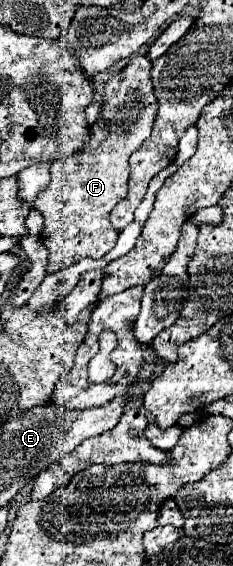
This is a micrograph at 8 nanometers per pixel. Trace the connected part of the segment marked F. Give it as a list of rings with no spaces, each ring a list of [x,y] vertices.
[[[135,54],[121,72],[113,74],[113,78],[105,86],[107,104],[103,104],[103,112],[101,112],[99,120],[91,126],[91,142],[87,142],[87,148],[83,152],[71,156],[71,160],[59,160],[59,162],[51,164],[51,168],[49,168],[51,184],[49,184],[47,192],[43,192],[43,196],[39,196],[39,200],[35,200],[35,204],[33,204],[33,208],[39,210],[45,218],[45,226],[41,230],[41,240],[49,252],[47,274],[69,268],[71,264],[79,262],[81,258],[101,258],[117,244],[119,232],[111,226],[109,214],[111,214],[113,206],[119,200],[123,200],[127,194],[127,180],[129,180],[129,162],[127,160],[143,144],[143,140],[151,136],[151,128],[153,128],[155,114],[157,114],[157,100],[153,96],[149,72],[151,72],[151,62],[147,60],[147,56]]]

